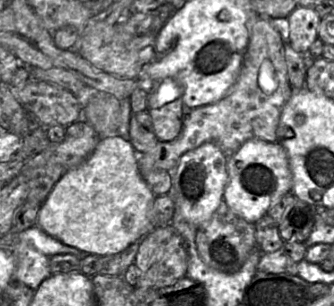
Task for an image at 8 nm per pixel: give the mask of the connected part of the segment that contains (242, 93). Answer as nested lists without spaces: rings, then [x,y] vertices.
[[[259,16],[252,23],[247,49],[238,78],[219,101],[188,109],[179,135],[168,142],[158,141],[148,153],[137,153],[138,170],[142,175],[152,170],[167,172],[176,168],[180,157],[203,143],[213,143],[227,156],[236,152],[249,140],[277,142],[277,128],[282,110],[294,90],[288,80],[285,44],[281,33],[271,20]]]

